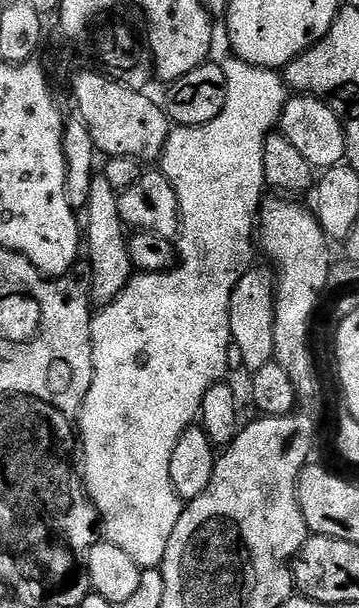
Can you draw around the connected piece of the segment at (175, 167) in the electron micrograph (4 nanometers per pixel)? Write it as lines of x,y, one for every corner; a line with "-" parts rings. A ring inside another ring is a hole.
230,56
228,60
229,62
224,62
223,65
227,75
227,103
223,107
223,111
219,115
215,115
215,119
211,119
211,123
174,128
169,134
164,152
161,153
159,172
167,178
171,187
175,187
181,208
181,231
175,241
175,253
179,260
172,269
168,269
165,273
138,272
134,275
129,280
128,287
116,299
108,302
102,308
105,309
102,313
98,312
94,316
91,327
93,382
87,391
85,402
81,404
79,410
79,416
81,416
79,449
83,454
85,491
97,511
99,525
105,528
104,540
115,543
115,547
119,547
125,554
131,555
131,559
135,559
135,563
142,570
156,569
160,566
163,555
167,551
167,543
171,539
171,531
175,531
175,523
179,523
179,515
183,508
181,496
171,483
171,453
175,451
181,436
200,418
203,395
207,395
207,391
211,387
222,384
229,373
229,346
233,344
231,315
229,314
231,295
235,291
239,279
243,279
245,272
254,264
253,249
255,253
255,230
259,225
258,213
263,204
263,198
266,196
264,193
267,193
263,147
266,137
278,128
281,112
285,110
285,105
291,96
291,90
278,70
264,69
258,65
241,61
234,56

